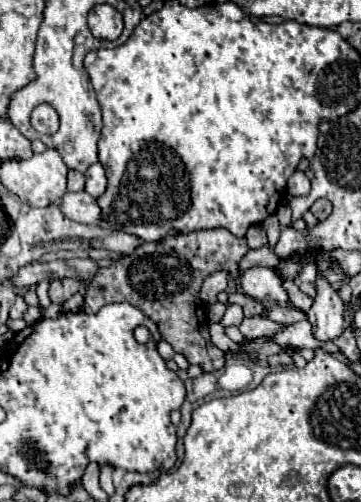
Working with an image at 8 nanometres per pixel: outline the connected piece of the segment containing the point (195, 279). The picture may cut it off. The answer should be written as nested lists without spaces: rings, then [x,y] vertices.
[[[201,229],[187,235],[167,235],[161,241],[155,243],[141,243],[133,255],[121,257],[119,261],[111,263],[109,267],[101,267],[95,277],[89,283],[87,295],[85,295],[85,313],[95,313],[107,303],[115,301],[127,301],[133,307],[139,307],[157,327],[161,337],[173,347],[175,353],[181,353],[187,357],[191,365],[199,365],[203,371],[219,371],[225,365],[225,355],[219,351],[209,337],[209,323],[203,313],[201,301],[199,301],[199,289],[203,279],[213,271],[229,271],[231,277],[237,277],[237,263],[239,259],[249,251],[245,237],[235,237],[227,229]]]

